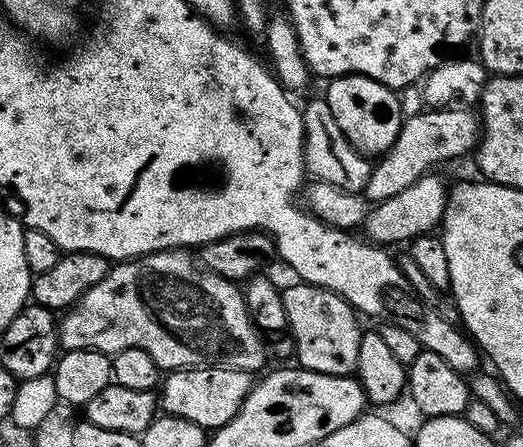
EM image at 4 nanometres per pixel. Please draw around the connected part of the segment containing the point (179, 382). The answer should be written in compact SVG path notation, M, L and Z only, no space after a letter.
M175 369L159 385L161 405L165 408L162 410L168 416L187 419L206 431L216 431L237 414L254 384L254 374L244 373L241 369Z

